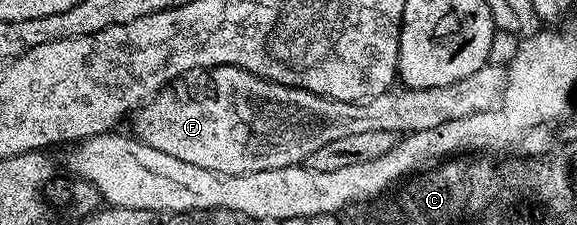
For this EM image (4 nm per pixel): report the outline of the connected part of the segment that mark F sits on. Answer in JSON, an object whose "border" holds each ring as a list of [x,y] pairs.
{"border":[[[232,65],[211,67],[208,75],[210,92],[199,99],[181,99],[173,95],[173,90],[166,89],[143,103],[133,116],[132,135],[152,149],[160,149],[160,153],[188,161],[188,165],[200,165],[200,169],[212,169],[216,173],[229,175],[296,167],[305,164],[310,155],[323,145],[328,145],[328,141],[340,141],[340,137],[352,137],[355,133],[409,133],[420,129],[436,129],[436,125],[445,125],[447,121],[460,121],[460,117],[472,117],[472,113],[491,110],[499,102],[504,86],[503,68],[487,65],[476,69],[472,77],[464,77],[464,81],[456,81],[452,85],[436,85],[432,89],[391,89],[364,103],[345,103],[299,87],[280,85]]]}

